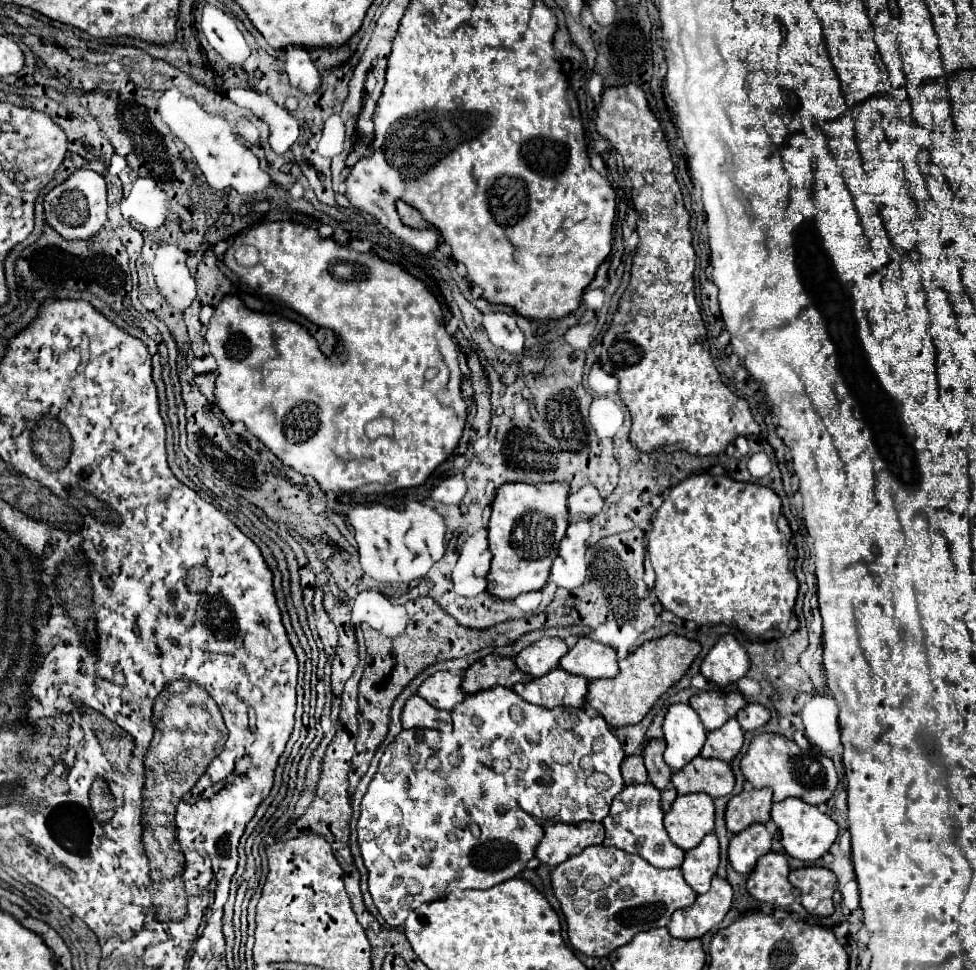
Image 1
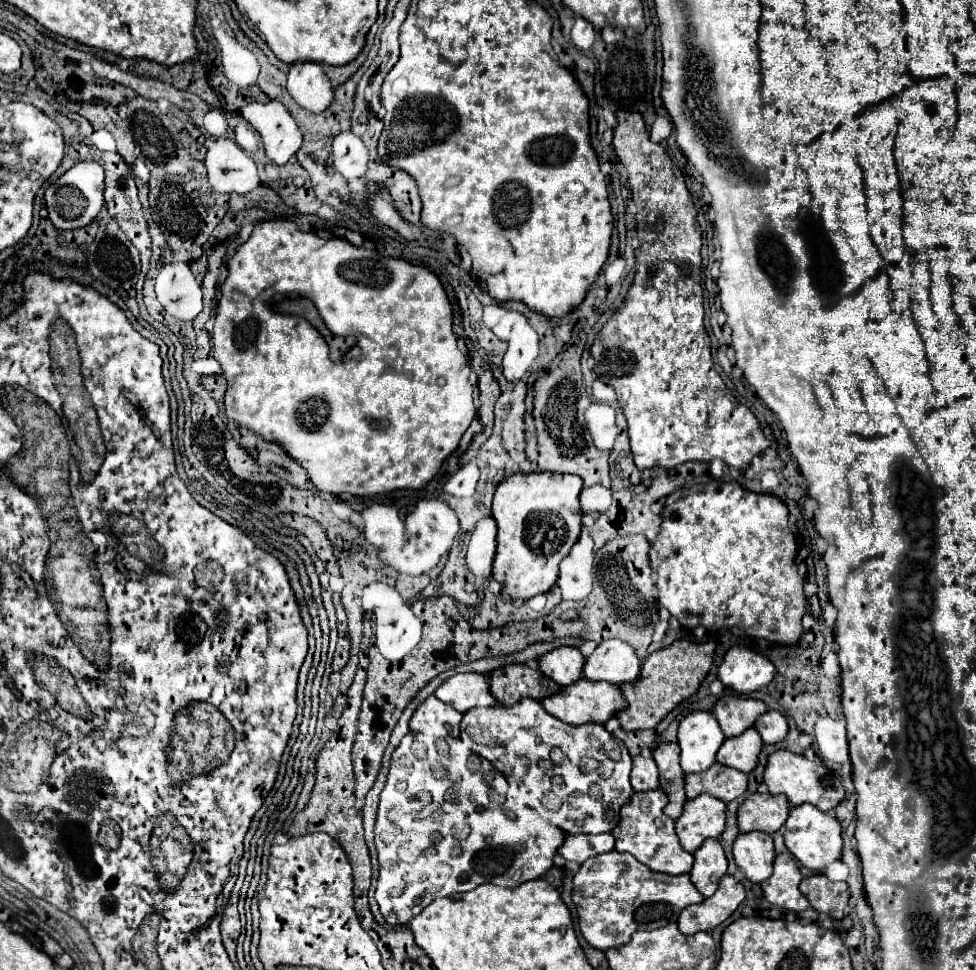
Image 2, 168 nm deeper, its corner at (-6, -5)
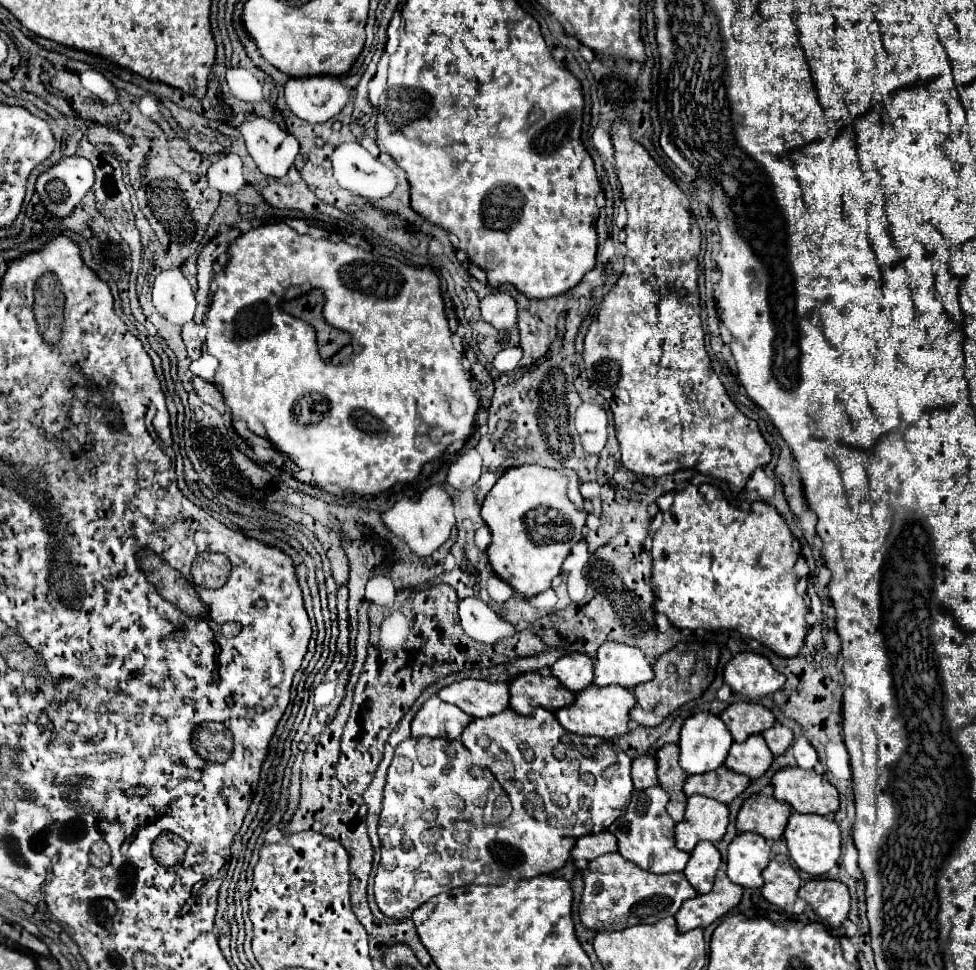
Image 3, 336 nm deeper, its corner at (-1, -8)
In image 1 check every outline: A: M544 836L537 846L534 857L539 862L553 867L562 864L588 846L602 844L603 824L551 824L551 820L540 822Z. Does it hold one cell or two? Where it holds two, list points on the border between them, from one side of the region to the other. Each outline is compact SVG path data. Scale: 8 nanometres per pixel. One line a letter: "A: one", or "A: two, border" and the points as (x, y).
A: one

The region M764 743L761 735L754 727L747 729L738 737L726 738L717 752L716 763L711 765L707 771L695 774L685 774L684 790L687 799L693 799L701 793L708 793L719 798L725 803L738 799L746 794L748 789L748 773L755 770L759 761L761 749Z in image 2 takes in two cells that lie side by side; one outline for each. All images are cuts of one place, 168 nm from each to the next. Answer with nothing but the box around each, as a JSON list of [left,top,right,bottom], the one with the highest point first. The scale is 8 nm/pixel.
[[716,727,763,773],[684,762,748,803]]

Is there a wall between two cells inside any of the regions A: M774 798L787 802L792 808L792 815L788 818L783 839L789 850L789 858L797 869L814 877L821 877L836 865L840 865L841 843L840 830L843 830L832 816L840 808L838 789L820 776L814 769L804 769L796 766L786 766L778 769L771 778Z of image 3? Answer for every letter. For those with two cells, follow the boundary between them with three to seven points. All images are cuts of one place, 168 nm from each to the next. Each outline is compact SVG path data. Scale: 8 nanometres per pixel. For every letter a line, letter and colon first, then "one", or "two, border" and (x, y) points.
A: two, border (793, 811), (812, 813), (831, 816)

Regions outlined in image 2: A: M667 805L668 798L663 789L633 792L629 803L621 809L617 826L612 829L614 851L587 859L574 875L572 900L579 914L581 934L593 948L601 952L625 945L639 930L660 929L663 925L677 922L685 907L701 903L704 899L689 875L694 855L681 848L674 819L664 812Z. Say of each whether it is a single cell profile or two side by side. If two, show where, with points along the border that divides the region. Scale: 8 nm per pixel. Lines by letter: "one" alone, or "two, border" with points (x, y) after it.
A: two, border (614, 850), (633, 854), (643, 864), (655, 871), (668, 874), (688, 874)

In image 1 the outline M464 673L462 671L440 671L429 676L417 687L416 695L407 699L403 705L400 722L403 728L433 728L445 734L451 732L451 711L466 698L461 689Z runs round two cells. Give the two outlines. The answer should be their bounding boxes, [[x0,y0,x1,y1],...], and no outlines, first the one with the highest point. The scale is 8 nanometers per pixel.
[[416,671,466,711],[400,695,451,734]]

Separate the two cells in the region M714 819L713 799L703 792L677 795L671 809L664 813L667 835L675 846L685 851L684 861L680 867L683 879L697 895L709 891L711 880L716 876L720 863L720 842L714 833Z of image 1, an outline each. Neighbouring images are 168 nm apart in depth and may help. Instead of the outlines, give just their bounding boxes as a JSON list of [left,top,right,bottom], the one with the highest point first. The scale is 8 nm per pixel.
[[664,792,714,852],[680,832,720,894]]

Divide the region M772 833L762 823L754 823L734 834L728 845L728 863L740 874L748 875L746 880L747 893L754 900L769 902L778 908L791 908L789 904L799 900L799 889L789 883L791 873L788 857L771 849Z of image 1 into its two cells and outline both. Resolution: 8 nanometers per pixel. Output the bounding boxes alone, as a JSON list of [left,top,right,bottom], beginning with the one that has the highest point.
[[728,823,772,875],[746,851,799,908]]

